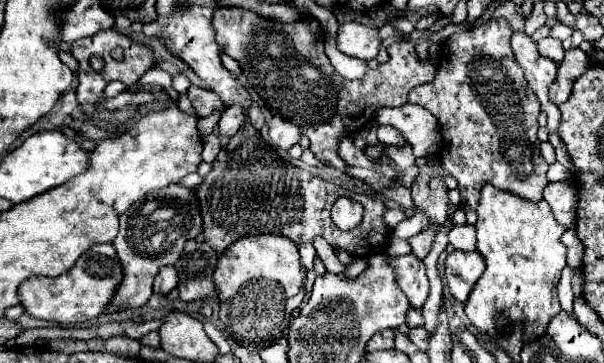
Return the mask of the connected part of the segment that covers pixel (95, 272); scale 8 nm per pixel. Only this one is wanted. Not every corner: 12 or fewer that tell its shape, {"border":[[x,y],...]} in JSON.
{"border":[[113,245],[19,287],[37,319],[99,317],[123,281]]}

